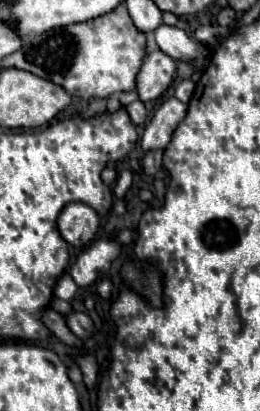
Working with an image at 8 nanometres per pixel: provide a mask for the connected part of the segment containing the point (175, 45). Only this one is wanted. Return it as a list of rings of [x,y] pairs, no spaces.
[[[160,24],[154,30],[154,38],[156,38],[158,48],[166,52],[168,56],[172,56],[174,60],[200,60],[210,54],[206,46],[202,46],[200,42],[196,44],[184,30],[176,26]]]

